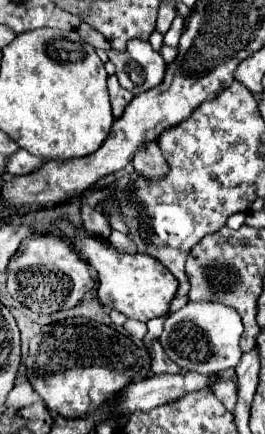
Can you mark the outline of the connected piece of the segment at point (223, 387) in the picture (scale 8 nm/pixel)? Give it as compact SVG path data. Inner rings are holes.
M221 378L213 384L213 394L223 402L223 406L233 412L235 404L237 404L237 384L231 378Z

